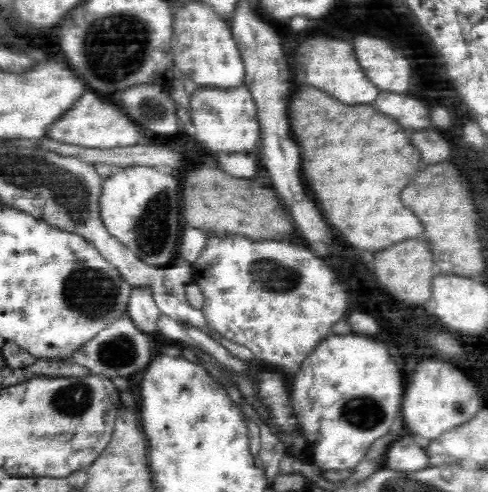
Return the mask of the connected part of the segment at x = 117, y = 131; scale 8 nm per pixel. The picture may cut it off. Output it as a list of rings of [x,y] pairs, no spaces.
[[[84,92],[84,98],[74,104],[70,111],[66,112],[58,122],[51,124],[46,135],[56,142],[74,144],[82,148],[96,148],[108,150],[110,148],[124,148],[138,144],[140,128],[130,116],[124,116],[122,110],[118,110],[114,104],[104,102],[100,96],[92,92]]]

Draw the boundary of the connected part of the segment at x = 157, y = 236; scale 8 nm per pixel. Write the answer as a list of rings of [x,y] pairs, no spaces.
[[[134,165],[115,169],[102,181],[99,213],[104,226],[141,261],[153,267],[168,267],[178,258],[182,230],[182,183],[170,173]]]

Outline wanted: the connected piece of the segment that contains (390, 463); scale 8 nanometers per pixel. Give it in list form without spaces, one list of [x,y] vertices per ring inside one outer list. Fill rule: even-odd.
[[[404,432],[404,438],[398,438],[391,443],[383,456],[384,468],[402,471],[418,472],[428,467],[429,456],[413,439],[413,436]]]

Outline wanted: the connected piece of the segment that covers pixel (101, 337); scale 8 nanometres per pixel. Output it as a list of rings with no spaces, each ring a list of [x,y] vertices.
[[[128,313],[118,316],[112,324],[106,326],[100,334],[88,340],[80,350],[71,356],[74,362],[91,370],[92,374],[102,375],[109,379],[114,376],[130,376],[134,372],[142,372],[151,362],[150,336],[135,327]]]

